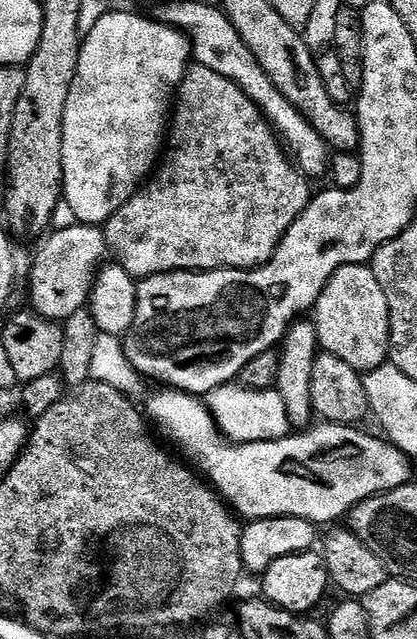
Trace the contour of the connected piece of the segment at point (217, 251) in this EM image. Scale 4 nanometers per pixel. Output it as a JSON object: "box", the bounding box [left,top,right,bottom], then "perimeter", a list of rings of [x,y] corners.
{"box":[105,64,312,280],"perimeter":[[[195,64],[180,77],[175,92],[175,115],[172,118],[170,115],[169,118],[169,129],[166,131],[165,145],[161,150],[163,159],[160,160],[155,175],[116,214],[114,211],[108,217],[105,223],[106,249],[115,257],[112,259],[117,265],[135,280],[142,280],[151,274],[168,274],[170,270],[250,270],[266,262],[274,254],[276,246],[283,238],[283,233],[290,228],[300,212],[311,201],[312,183],[299,173],[299,169],[287,157],[275,131],[271,129],[263,113],[255,107],[253,100],[249,100],[249,96],[245,96],[245,92],[233,80]]]}

